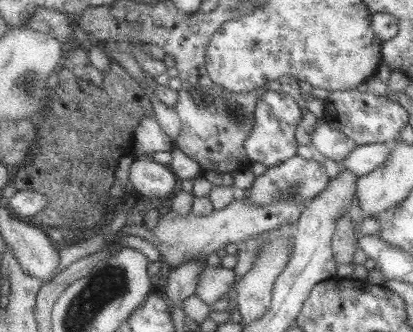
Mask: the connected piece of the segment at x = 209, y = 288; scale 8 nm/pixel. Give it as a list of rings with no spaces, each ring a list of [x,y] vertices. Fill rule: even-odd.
[[[204,266],[198,274],[195,294],[206,305],[211,306],[216,300],[225,297],[227,290],[232,287],[236,280],[234,270],[222,266]]]

